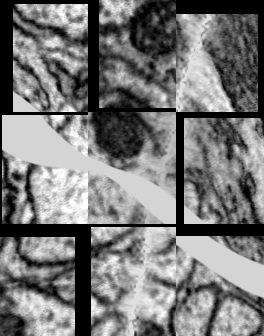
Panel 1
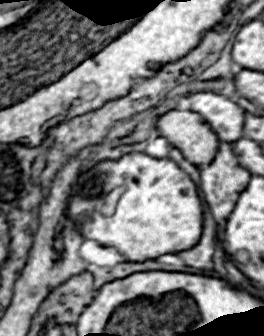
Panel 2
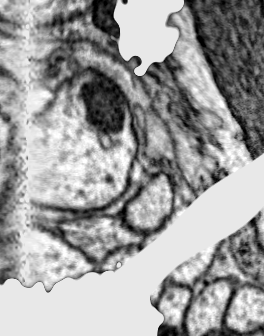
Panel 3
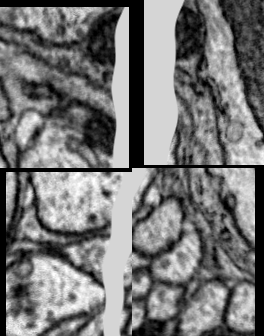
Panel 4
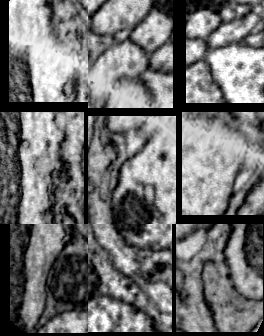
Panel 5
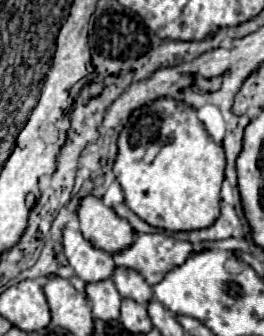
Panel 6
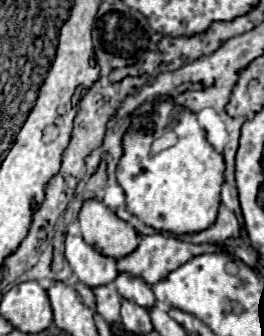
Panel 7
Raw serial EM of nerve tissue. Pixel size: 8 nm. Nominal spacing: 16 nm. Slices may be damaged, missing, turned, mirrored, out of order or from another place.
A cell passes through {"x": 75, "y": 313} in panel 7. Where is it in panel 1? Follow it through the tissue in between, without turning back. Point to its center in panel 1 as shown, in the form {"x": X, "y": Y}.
{"x": 191, "y": 322}

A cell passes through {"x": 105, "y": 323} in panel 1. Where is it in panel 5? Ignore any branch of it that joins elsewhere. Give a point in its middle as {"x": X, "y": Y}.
{"x": 222, "y": 35}

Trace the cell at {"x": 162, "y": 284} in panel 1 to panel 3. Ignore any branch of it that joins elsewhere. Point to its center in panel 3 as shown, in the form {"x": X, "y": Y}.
{"x": 175, "y": 302}

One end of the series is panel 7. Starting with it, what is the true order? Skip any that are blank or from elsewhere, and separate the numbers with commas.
7, 2, 4, 6, 5, 3, 1

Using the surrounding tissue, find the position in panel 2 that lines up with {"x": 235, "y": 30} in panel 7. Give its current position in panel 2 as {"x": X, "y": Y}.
{"x": 7, "y": 287}

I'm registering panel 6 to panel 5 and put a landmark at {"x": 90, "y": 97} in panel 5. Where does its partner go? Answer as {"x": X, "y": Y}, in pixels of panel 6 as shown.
{"x": 61, "y": 208}

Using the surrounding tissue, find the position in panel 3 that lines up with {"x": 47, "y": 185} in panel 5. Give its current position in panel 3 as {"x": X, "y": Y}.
{"x": 192, "y": 98}

